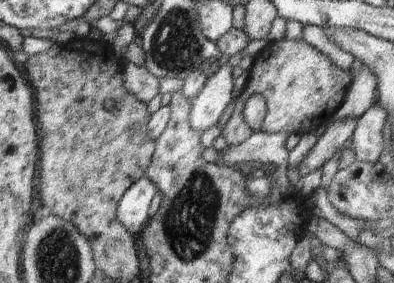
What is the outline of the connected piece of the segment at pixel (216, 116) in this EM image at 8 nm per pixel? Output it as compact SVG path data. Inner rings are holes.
M226 65L222 66L215 75L209 74L202 91L192 101L189 123L198 133L208 131L210 127L217 125L222 113L233 100L232 71L233 69Z

